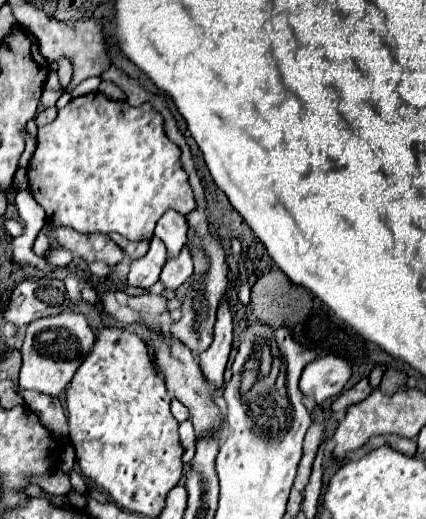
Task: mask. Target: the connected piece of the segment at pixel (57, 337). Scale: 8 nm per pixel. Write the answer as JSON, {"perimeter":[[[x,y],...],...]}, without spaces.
{"perimeter":[[[63,312],[57,316],[47,316],[31,322],[25,328],[25,342],[21,348],[23,366],[19,372],[21,390],[37,390],[49,396],[59,396],[71,382],[75,370],[89,354],[95,342],[95,334],[87,324],[83,314]]]}

